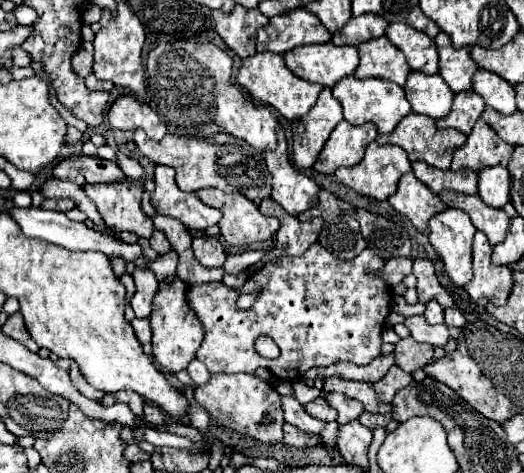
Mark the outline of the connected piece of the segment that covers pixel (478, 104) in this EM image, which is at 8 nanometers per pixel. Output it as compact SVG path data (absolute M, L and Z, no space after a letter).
M468 90L464 94L454 94L452 114L448 114L448 118L440 118L440 122L436 124L440 128L456 128L464 134L470 134L474 122L480 118L484 108L486 108L484 100L474 90Z

